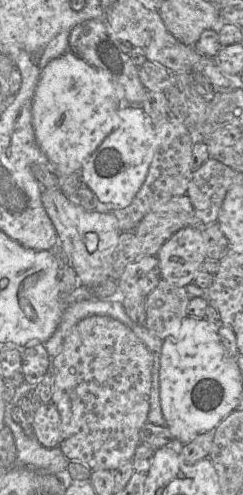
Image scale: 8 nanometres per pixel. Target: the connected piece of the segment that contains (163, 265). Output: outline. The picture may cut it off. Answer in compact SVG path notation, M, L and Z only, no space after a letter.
M202 228L179 229L161 246L156 256L163 279L181 287L193 282L206 260Z

